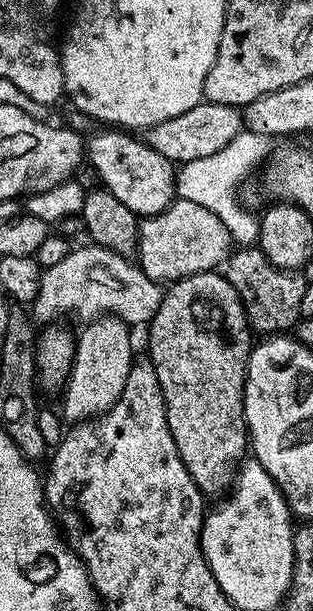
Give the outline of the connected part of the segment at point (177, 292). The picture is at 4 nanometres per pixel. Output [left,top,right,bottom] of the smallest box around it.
[146,271,253,497]

